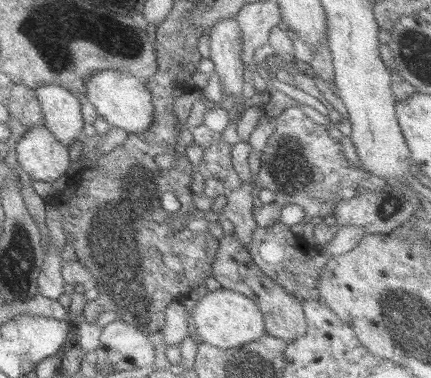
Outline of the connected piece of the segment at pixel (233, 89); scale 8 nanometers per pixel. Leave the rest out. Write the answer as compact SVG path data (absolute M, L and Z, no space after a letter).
M236 18L218 22L208 32L210 36L210 60L214 72L220 76L223 92L232 98L243 98L248 94L245 78L246 65L240 58L241 32Z

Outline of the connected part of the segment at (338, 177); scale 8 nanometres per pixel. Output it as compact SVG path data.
M302 105L300 107L289 107L284 109L283 113L275 118L277 127L267 139L266 146L261 150L261 165L258 175L253 179L255 191L266 188L274 192L274 200L270 204L263 204L256 198L253 208L254 221L258 228L272 227L280 222L281 211L287 205L300 206L304 210L304 219L302 226L294 226L296 235L300 232L303 235L303 228L306 222L312 221L315 217L326 218L326 216L334 216L334 210L340 201L354 198L364 192L376 192L382 190L388 183L382 178L369 175L361 168L356 168L344 155L344 147L338 141L328 136L327 127L314 123L314 120L304 114Z

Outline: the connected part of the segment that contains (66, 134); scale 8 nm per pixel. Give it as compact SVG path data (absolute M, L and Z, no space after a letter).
M43 84L34 90L45 116L43 125L60 144L69 147L84 135L82 102L78 98L56 84Z

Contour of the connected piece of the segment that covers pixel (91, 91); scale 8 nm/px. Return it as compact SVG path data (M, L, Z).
M113 68L96 72L85 86L86 100L94 106L98 118L104 118L111 127L122 128L129 134L144 134L153 125L154 107L151 92L141 80L134 78L129 72Z

